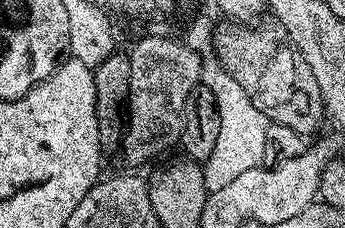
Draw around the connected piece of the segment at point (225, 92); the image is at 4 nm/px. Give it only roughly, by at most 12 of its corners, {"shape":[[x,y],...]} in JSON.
{"shape":[[202,55],[219,106],[205,184],[228,186],[265,164],[267,126],[216,55]]}

